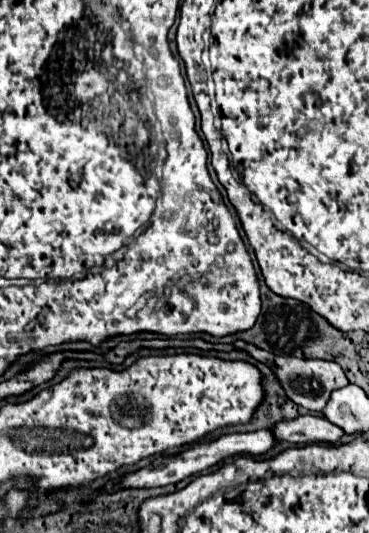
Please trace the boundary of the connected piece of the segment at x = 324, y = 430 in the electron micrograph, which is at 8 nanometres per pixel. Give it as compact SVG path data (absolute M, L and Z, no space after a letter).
M303 414L293 420L281 420L269 430L275 442L291 442L291 444L309 444L309 442L335 444L343 436L341 428L313 414Z

